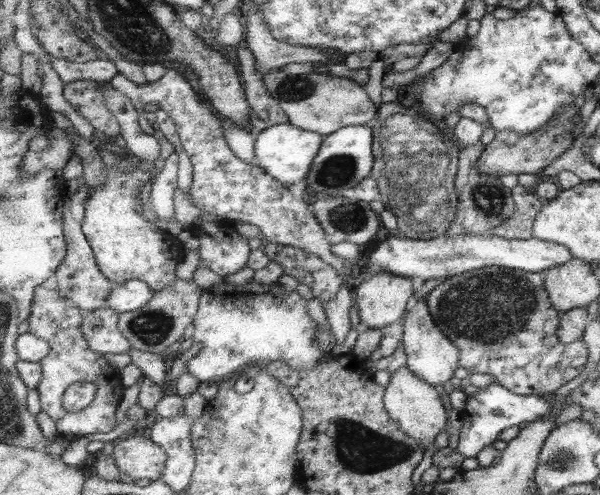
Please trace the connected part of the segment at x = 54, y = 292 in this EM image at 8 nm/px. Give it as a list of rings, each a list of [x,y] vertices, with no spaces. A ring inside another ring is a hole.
[[[45,286],[37,287],[36,296],[32,304],[32,313],[28,318],[29,331],[49,341],[51,343],[51,352],[49,352],[48,358],[40,362],[43,370],[43,379],[41,379],[41,383],[36,389],[41,395],[42,411],[51,415],[57,421],[59,437],[69,441],[79,440],[79,438],[83,438],[87,434],[95,434],[95,432],[107,434],[107,432],[115,430],[117,428],[117,408],[121,404],[123,390],[125,390],[124,382],[121,380],[121,371],[109,362],[106,355],[94,351],[88,343],[88,339],[85,338],[82,326],[84,320],[83,309],[71,304],[57,288],[51,290],[51,288],[45,288]],[[75,382],[92,382],[99,386],[99,400],[95,400],[91,404],[91,410],[93,410],[91,416],[83,416],[87,410],[83,410],[83,412],[67,412],[63,408],[63,394]]]

